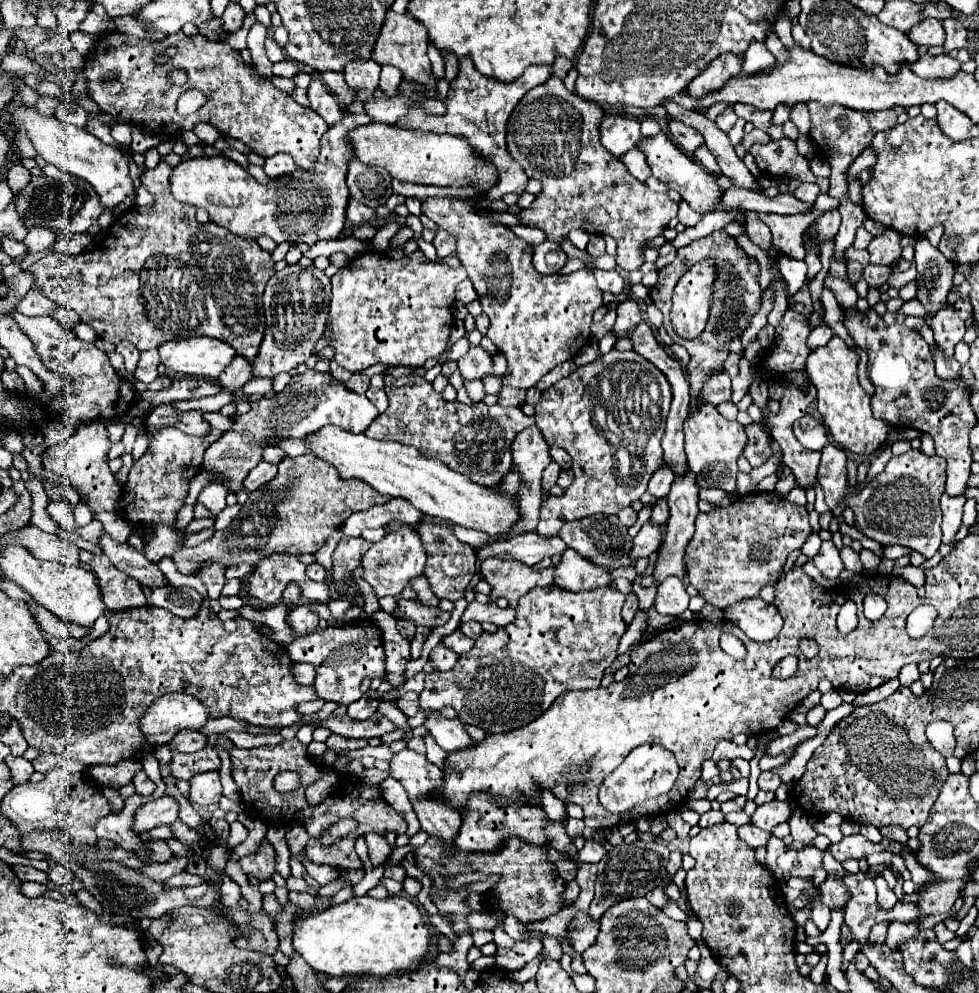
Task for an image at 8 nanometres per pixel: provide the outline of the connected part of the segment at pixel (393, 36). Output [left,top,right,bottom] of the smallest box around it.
[372,8,436,98]

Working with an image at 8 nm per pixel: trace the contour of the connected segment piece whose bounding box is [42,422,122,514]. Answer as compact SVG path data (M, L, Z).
M92 422L78 426L66 442L50 446L42 454L42 464L46 470L54 472L56 476L68 478L74 484L74 488L86 496L82 504L90 508L92 514L102 510L110 514L118 514L118 496L122 494L122 488L116 484L114 474L108 468L106 454L108 454L108 432L102 422Z

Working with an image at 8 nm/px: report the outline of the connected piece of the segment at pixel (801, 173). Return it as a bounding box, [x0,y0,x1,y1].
[748,138,824,182]

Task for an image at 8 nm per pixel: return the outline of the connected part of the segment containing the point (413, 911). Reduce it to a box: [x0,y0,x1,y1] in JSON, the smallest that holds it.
[294,896,432,976]

